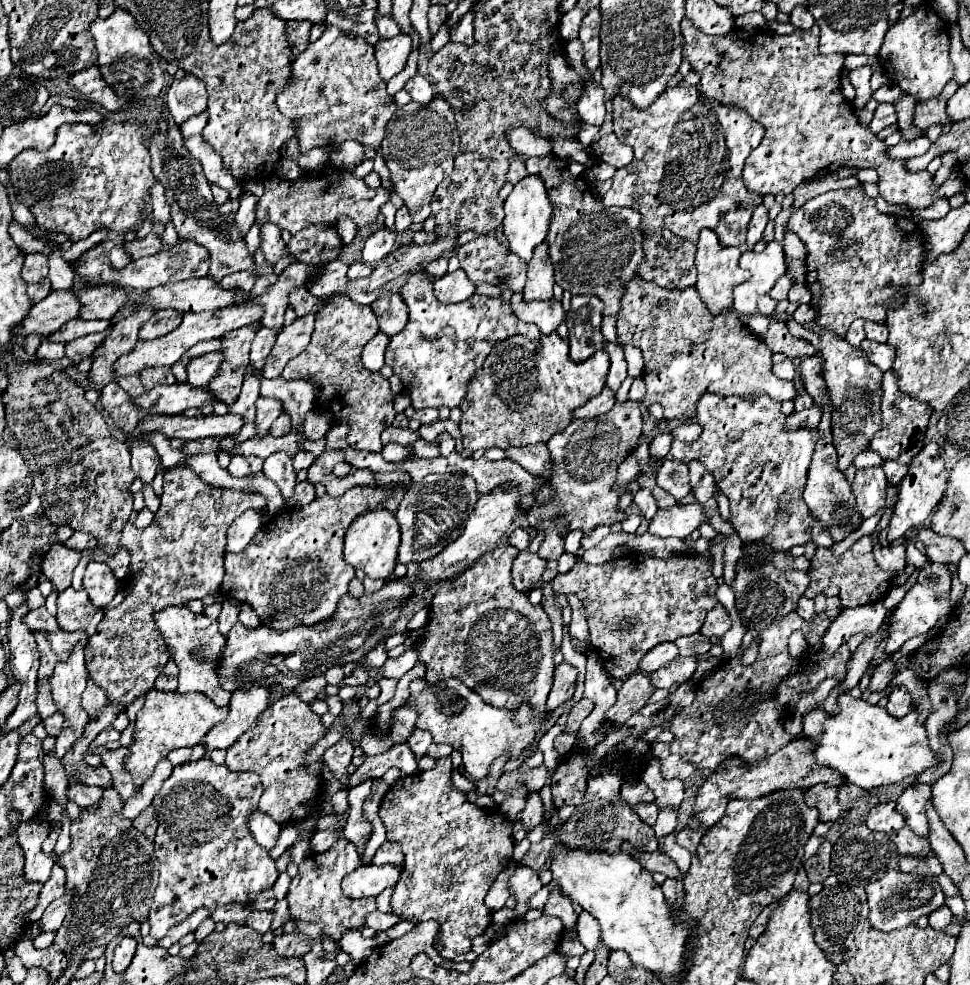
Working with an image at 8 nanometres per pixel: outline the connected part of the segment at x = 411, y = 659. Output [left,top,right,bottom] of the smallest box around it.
[378,649,418,679]

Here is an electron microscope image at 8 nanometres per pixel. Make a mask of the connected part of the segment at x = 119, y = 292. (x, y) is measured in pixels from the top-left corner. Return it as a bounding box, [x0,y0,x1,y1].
[75,287,128,319]

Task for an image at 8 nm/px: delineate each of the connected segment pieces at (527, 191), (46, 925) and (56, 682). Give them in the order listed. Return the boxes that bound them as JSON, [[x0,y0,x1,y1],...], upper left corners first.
[[504,175,552,261],[40,895,70,933],[50,645,88,759]]

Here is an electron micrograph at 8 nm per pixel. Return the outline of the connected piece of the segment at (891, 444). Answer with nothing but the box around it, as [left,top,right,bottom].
[868,369,932,465]

